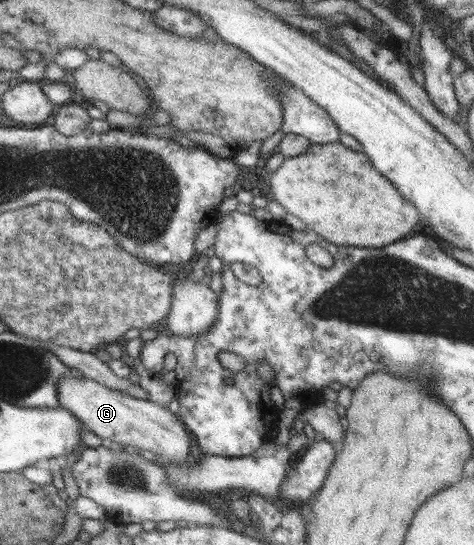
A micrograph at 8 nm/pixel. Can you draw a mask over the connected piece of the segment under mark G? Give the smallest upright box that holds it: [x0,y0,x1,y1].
[56,373,190,465]

